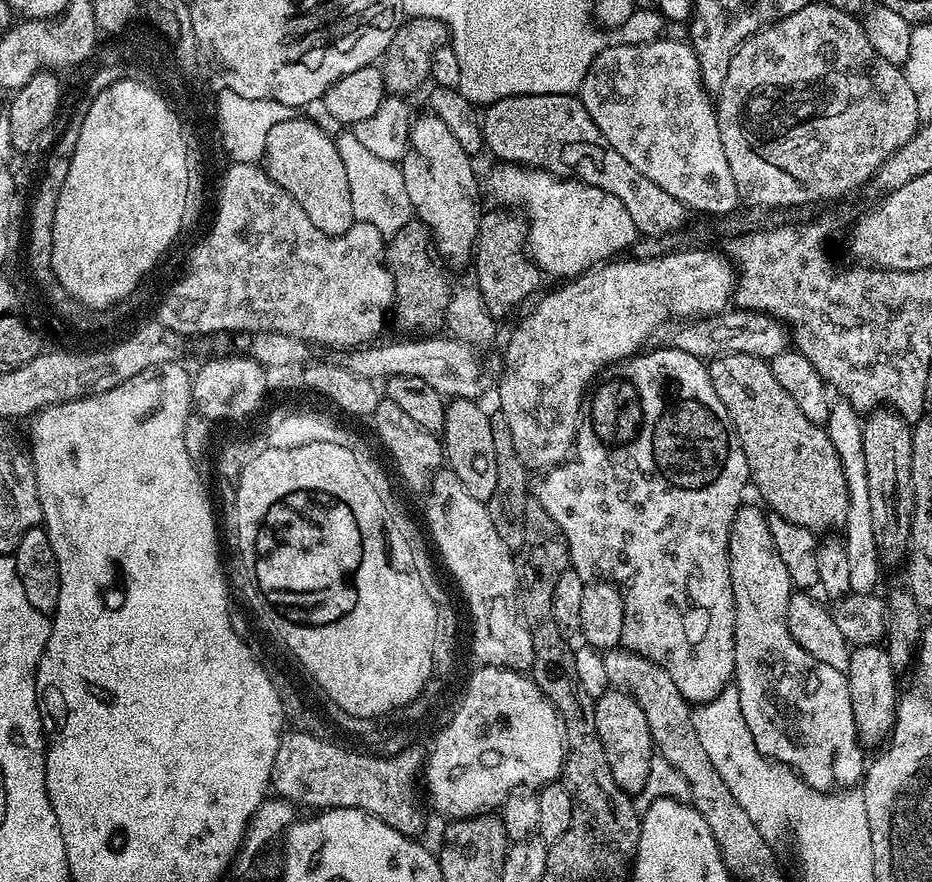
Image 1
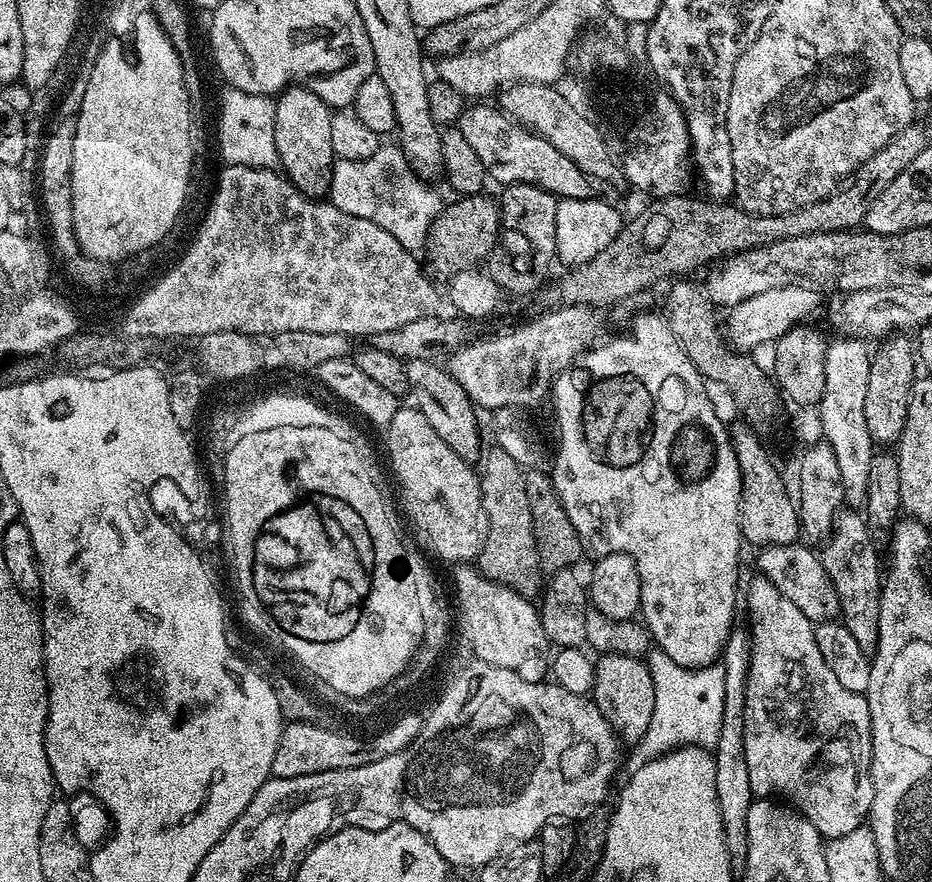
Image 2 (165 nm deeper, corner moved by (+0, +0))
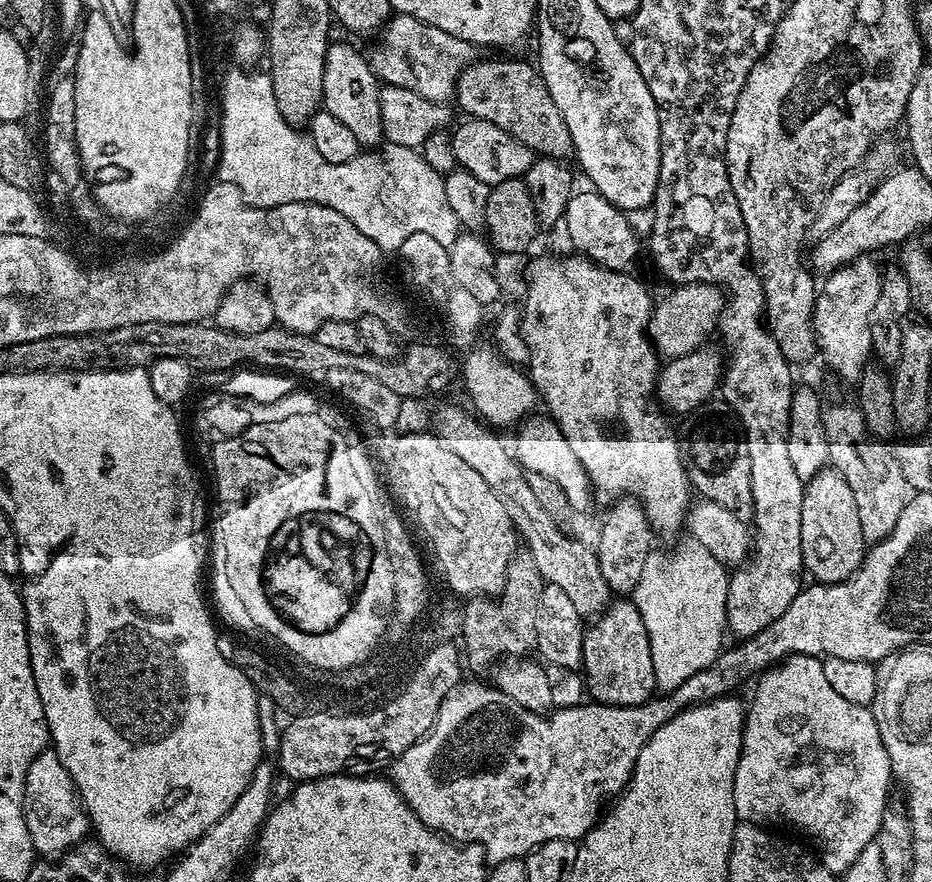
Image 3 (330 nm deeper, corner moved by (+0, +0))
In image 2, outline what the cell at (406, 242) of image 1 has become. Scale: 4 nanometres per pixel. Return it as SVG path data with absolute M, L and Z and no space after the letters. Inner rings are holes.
M485 194L456 198L453 204L445 203L428 231L426 253L432 263L431 271L443 278L451 278L462 270L480 268L491 257L498 244L501 230L500 205Z

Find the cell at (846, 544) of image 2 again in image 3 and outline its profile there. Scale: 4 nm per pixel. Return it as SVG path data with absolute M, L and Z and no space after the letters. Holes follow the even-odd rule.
M831 466L822 469L814 478L810 478L804 485L804 497L802 498L802 558L807 575L812 575L813 581L821 584L841 584L843 580L849 580L851 576L860 569L860 563L864 561L866 555L866 545L862 538L862 522L858 518L858 505L854 503L854 490L850 490L850 485L846 483L846 478L842 478L842 474Z

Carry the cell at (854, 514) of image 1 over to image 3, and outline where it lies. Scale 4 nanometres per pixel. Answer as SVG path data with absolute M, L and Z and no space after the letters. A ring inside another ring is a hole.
M871 255L857 256L836 271L827 273L828 280L819 285L812 325L816 331L816 347L819 355L844 380L859 381L868 356L873 353L870 338L870 314L880 293L882 268Z

